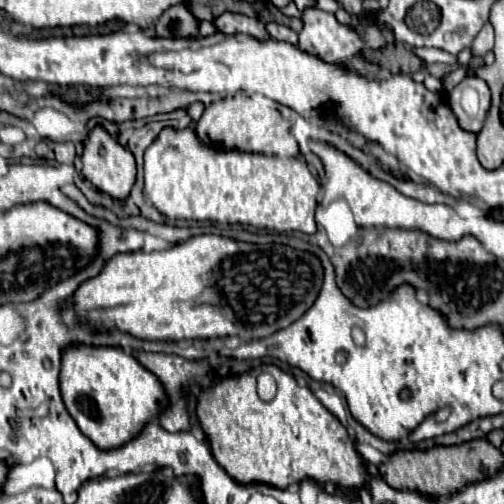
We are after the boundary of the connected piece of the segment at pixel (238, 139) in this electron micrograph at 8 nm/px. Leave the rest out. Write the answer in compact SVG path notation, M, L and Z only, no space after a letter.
M245 92L227 96L209 104L199 118L195 132L205 144L223 144L227 150L243 150L243 152L259 152L259 154L275 154L277 142L277 156L299 156L297 140L291 134L289 122L283 120L281 112L271 106L261 106L259 100L247 96Z

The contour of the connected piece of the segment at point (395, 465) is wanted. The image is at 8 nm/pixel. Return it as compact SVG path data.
M475 438L453 446L433 446L429 450L397 450L387 456L387 462L379 464L381 478L397 490L419 490L429 496L445 496L461 490L465 484L483 480L503 466L503 454L485 438Z

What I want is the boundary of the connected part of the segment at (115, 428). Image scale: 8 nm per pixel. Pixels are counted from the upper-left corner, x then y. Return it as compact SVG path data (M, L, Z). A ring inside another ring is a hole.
M69 344L61 354L59 390L63 404L79 430L101 450L111 450L129 442L145 422L155 420L167 396L161 382L121 348Z

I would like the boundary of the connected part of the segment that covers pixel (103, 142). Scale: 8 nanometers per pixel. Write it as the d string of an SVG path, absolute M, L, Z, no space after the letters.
M95 126L93 132L89 134L81 160L83 160L81 172L87 180L93 182L93 186L97 186L101 192L117 200L125 200L129 196L131 186L135 184L135 156L131 154L129 148L121 146L117 138L113 138L103 126Z

